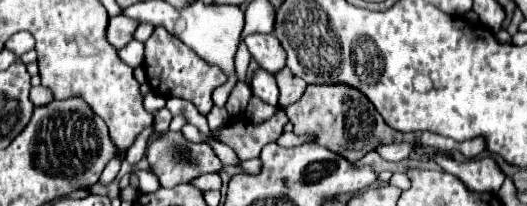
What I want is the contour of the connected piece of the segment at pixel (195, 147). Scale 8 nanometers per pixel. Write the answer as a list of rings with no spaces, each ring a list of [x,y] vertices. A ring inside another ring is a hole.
[[[164,132],[160,138],[152,140],[152,144],[148,146],[146,158],[148,158],[150,172],[158,176],[160,186],[164,188],[172,188],[182,182],[192,182],[194,178],[204,176],[204,174],[218,174],[222,170],[222,162],[218,160],[210,144],[188,142],[180,132]]]

